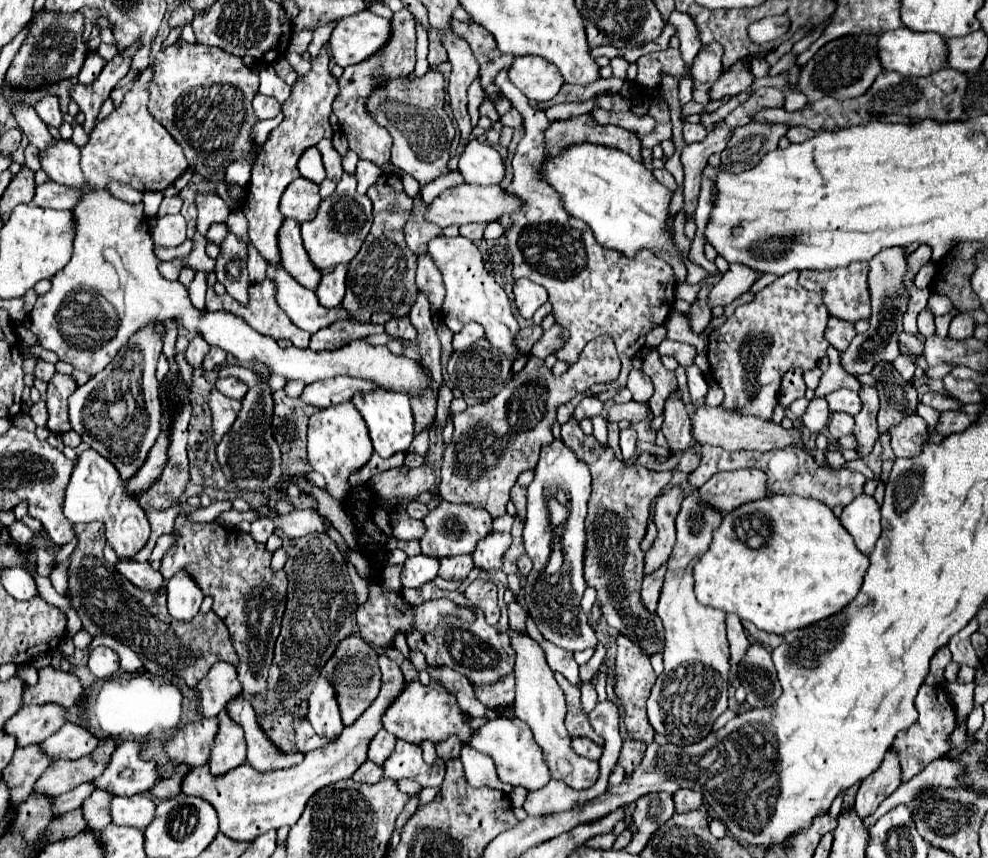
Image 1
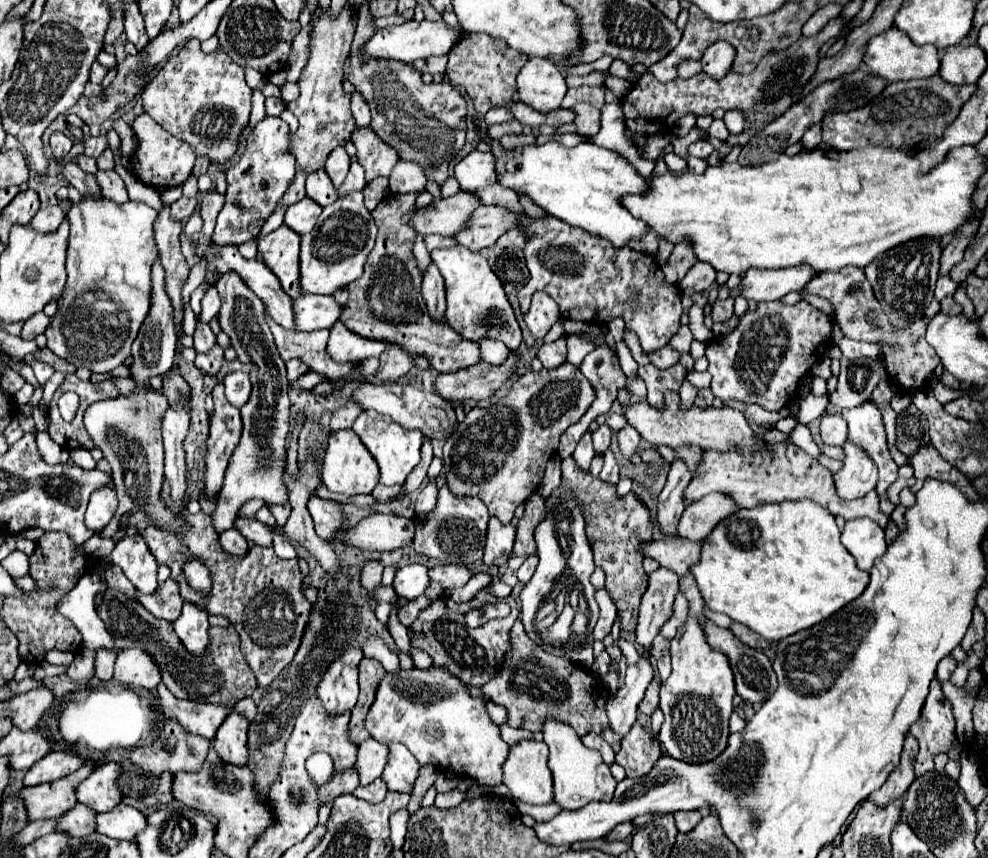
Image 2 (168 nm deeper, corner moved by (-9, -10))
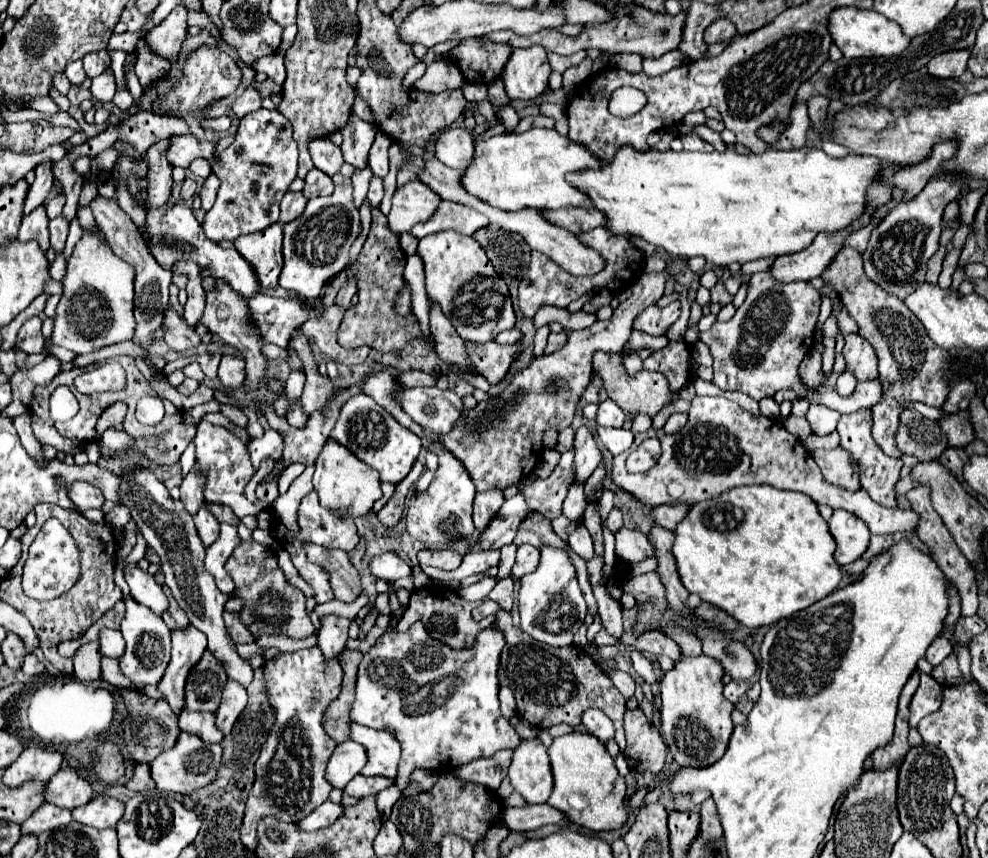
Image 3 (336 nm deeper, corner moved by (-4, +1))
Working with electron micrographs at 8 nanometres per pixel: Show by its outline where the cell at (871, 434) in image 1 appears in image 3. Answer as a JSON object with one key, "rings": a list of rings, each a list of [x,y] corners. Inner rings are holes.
{"rings":[[[843,448],[835,450],[815,450],[813,458],[817,466],[821,468],[823,478],[829,484],[841,486],[845,490],[857,490],[859,488],[859,478],[857,478],[857,468]]]}

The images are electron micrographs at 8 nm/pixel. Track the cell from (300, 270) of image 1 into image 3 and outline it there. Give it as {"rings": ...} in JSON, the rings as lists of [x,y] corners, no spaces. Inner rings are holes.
{"rings":[[[273,224],[255,234],[245,234],[233,242],[235,250],[239,250],[239,254],[253,266],[257,282],[261,282],[261,288],[277,286],[283,268],[281,242],[283,242],[281,224]]]}

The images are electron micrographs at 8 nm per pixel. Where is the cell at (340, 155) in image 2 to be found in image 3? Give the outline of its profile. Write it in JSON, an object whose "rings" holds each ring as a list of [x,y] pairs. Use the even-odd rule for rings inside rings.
{"rings":[[[317,138],[309,144],[309,154],[311,160],[315,164],[315,168],[319,168],[321,172],[325,172],[327,176],[333,176],[339,172],[341,164],[343,164],[343,154],[341,148],[335,146],[329,138]]]}

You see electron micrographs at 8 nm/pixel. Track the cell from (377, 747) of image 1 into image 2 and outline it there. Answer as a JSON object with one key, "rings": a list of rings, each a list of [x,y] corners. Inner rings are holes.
{"rings":[[[374,739],[358,745],[356,767],[360,773],[360,785],[368,785],[378,779],[382,775],[382,769],[386,767],[386,745]]]}

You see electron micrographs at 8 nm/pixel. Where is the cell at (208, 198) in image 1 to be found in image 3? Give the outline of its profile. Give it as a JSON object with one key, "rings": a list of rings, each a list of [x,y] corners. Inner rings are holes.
{"rings":[[[211,174],[211,176],[205,180],[203,188],[201,188],[201,206],[203,206],[205,212],[211,210],[213,202],[215,202],[215,194],[217,194],[217,190],[219,190],[219,180],[215,178],[215,174]]]}

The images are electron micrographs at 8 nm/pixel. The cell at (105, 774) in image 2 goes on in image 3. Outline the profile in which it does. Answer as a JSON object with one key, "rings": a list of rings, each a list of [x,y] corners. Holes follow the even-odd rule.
{"rings":[[[59,770],[45,784],[45,802],[73,810],[93,796],[91,786],[75,770]]]}

